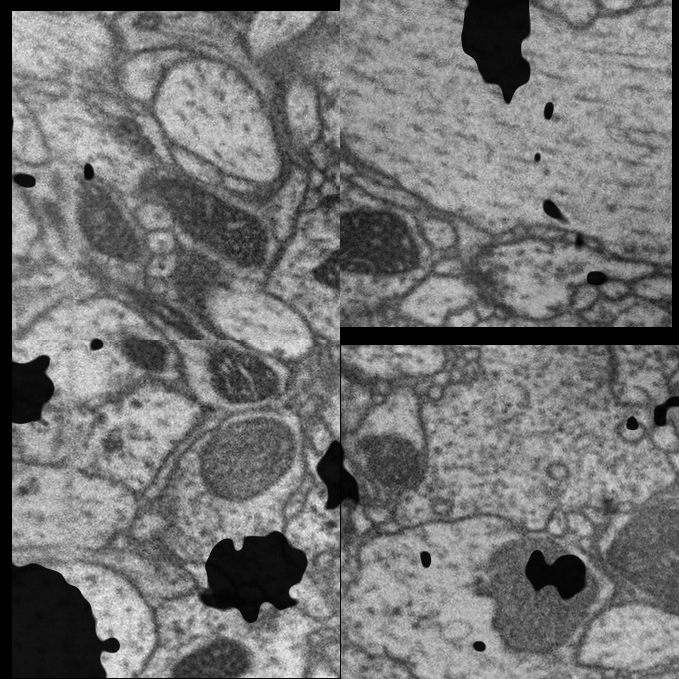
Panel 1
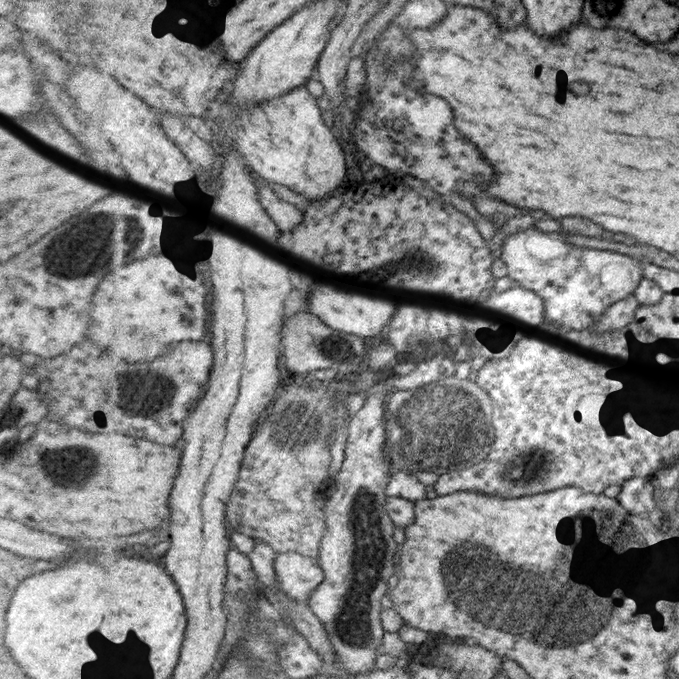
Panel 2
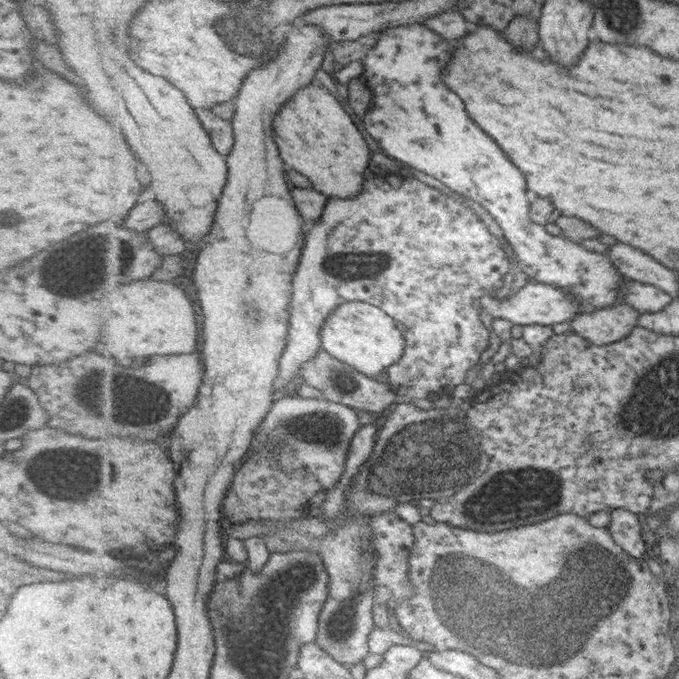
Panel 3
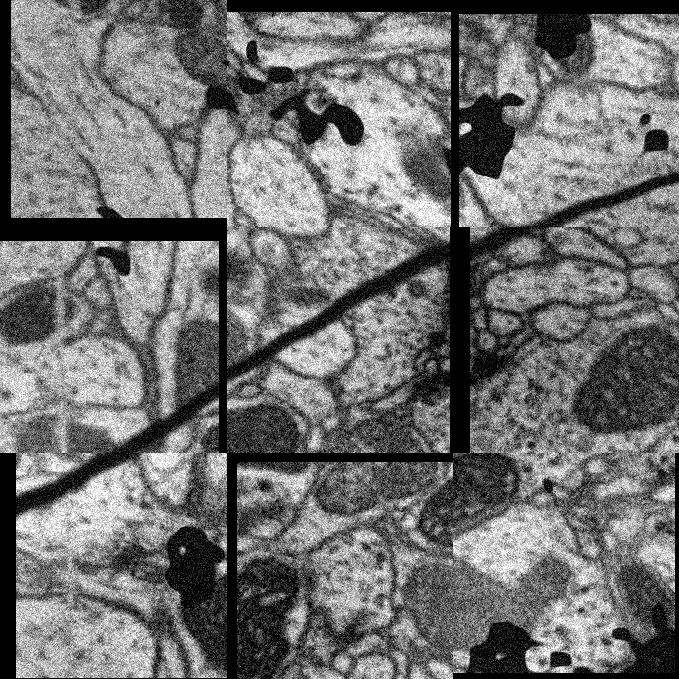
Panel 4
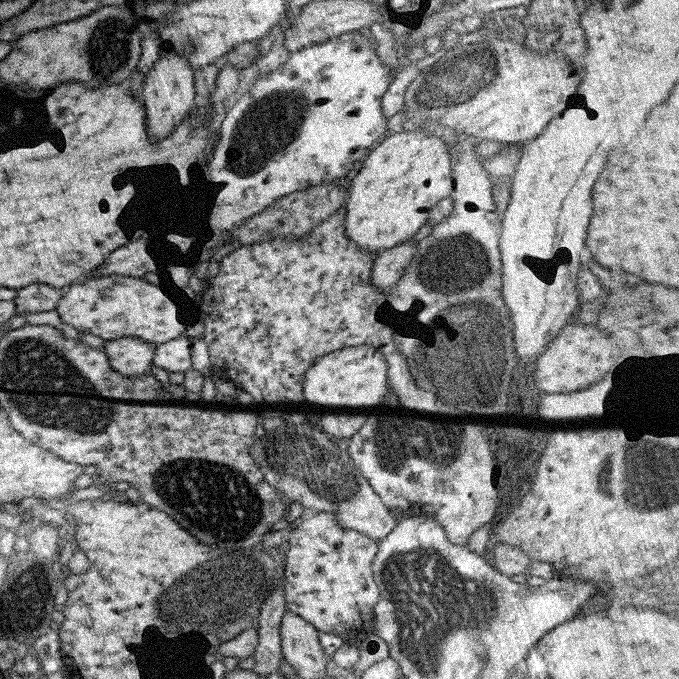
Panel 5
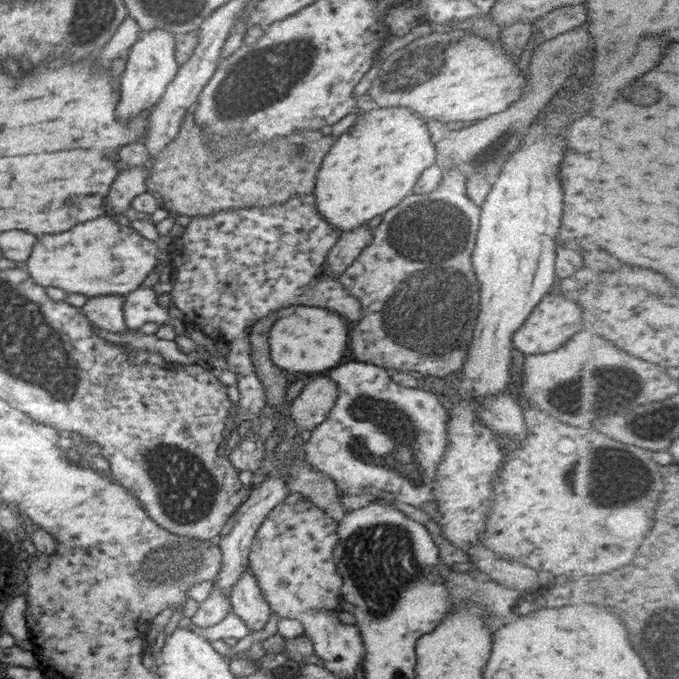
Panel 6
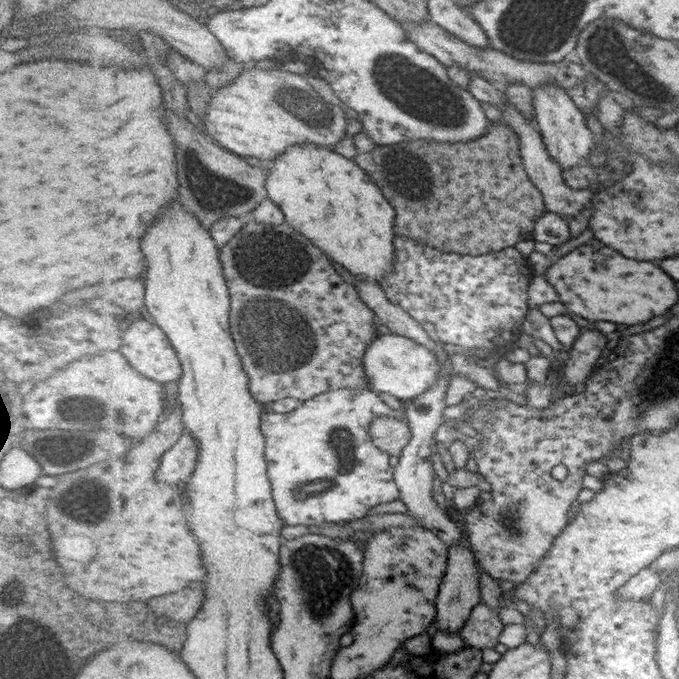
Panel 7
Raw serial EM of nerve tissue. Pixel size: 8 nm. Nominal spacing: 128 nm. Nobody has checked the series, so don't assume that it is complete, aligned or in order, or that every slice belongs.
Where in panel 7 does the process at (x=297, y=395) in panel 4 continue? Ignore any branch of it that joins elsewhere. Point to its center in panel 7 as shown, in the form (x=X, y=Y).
(x=389, y=435)

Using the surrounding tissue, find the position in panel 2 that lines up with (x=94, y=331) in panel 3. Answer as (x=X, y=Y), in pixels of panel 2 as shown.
(x=100, y=317)

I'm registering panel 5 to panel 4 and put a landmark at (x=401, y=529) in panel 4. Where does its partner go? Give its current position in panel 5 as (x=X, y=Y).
(x=282, y=514)

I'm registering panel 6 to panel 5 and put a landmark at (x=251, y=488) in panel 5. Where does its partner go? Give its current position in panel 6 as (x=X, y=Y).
(x=216, y=469)

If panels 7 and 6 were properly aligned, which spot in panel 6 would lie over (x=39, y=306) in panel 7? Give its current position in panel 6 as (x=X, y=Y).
(x=659, y=280)

